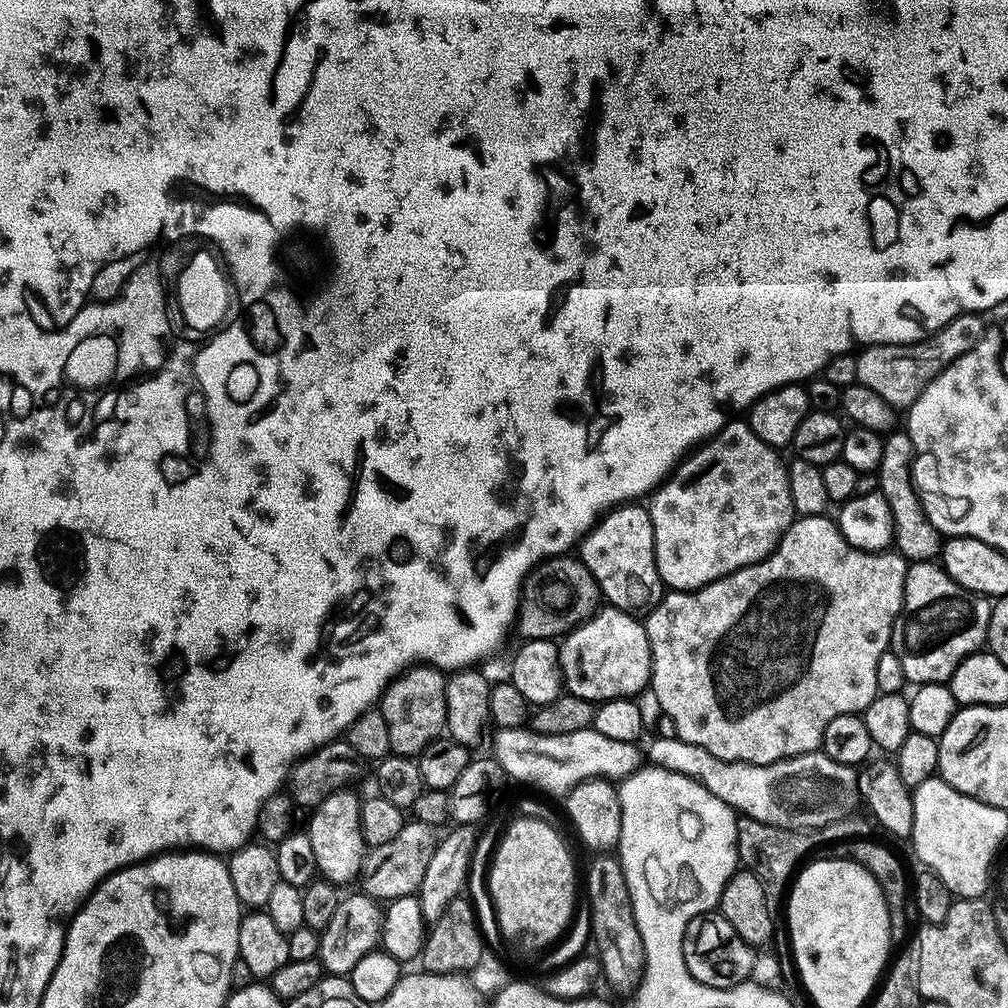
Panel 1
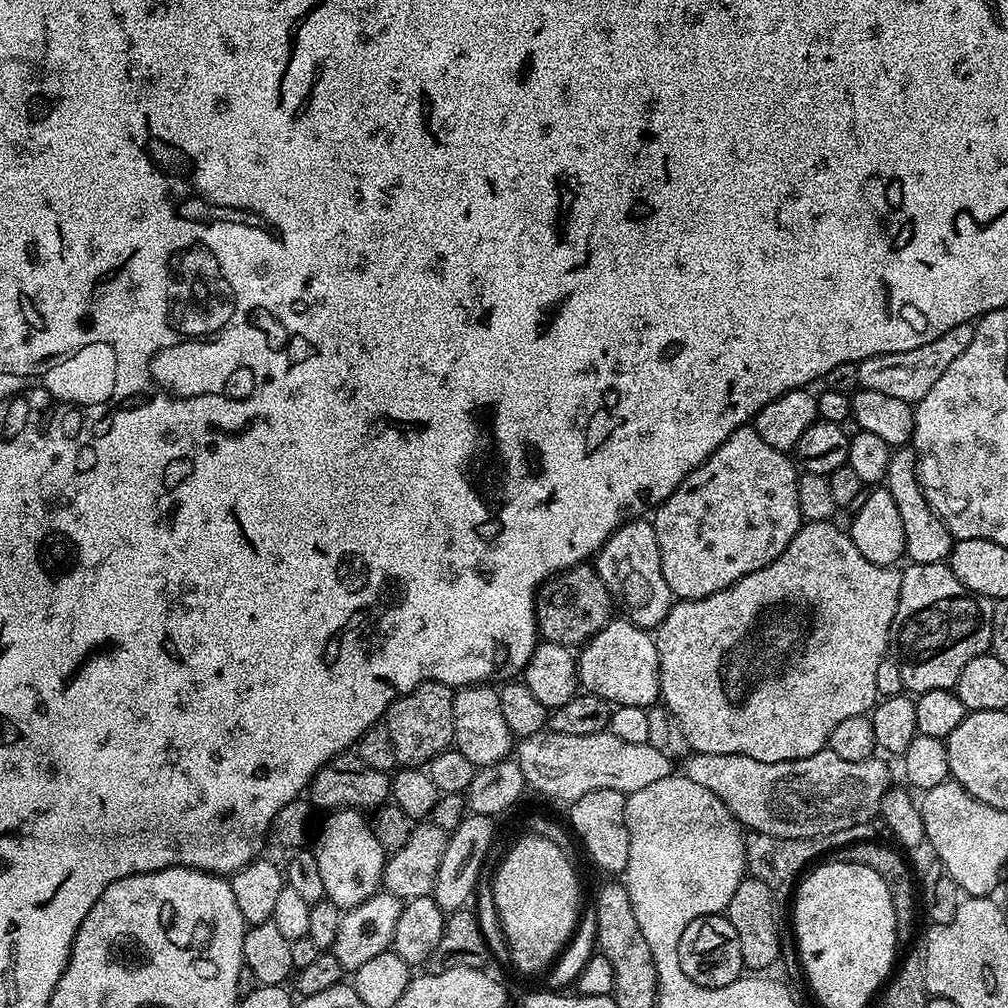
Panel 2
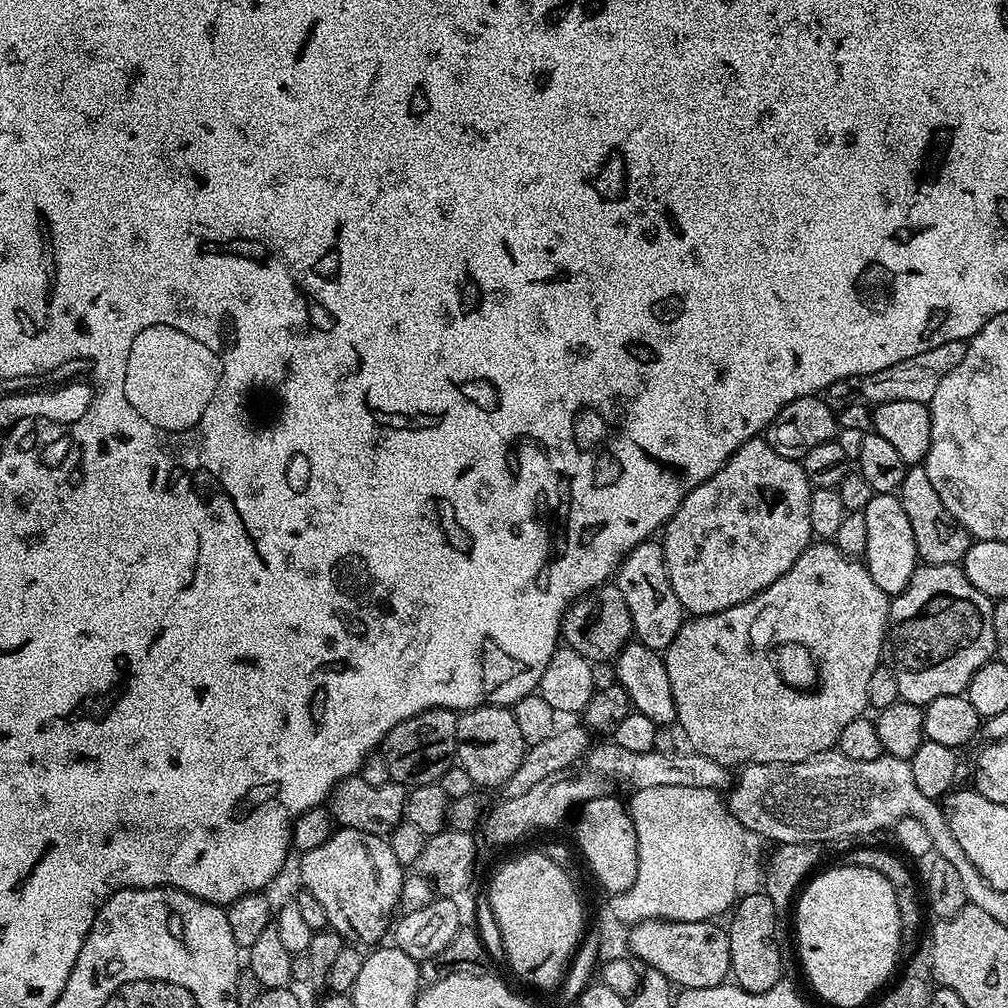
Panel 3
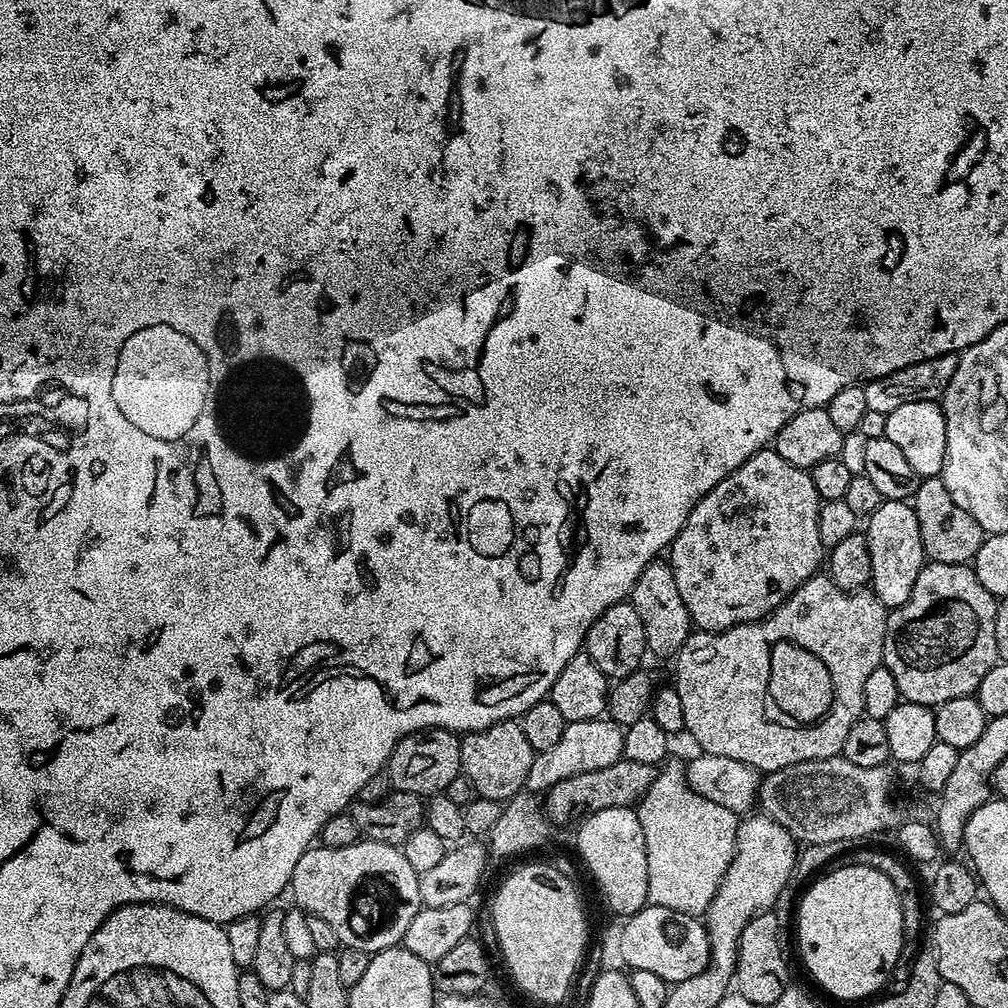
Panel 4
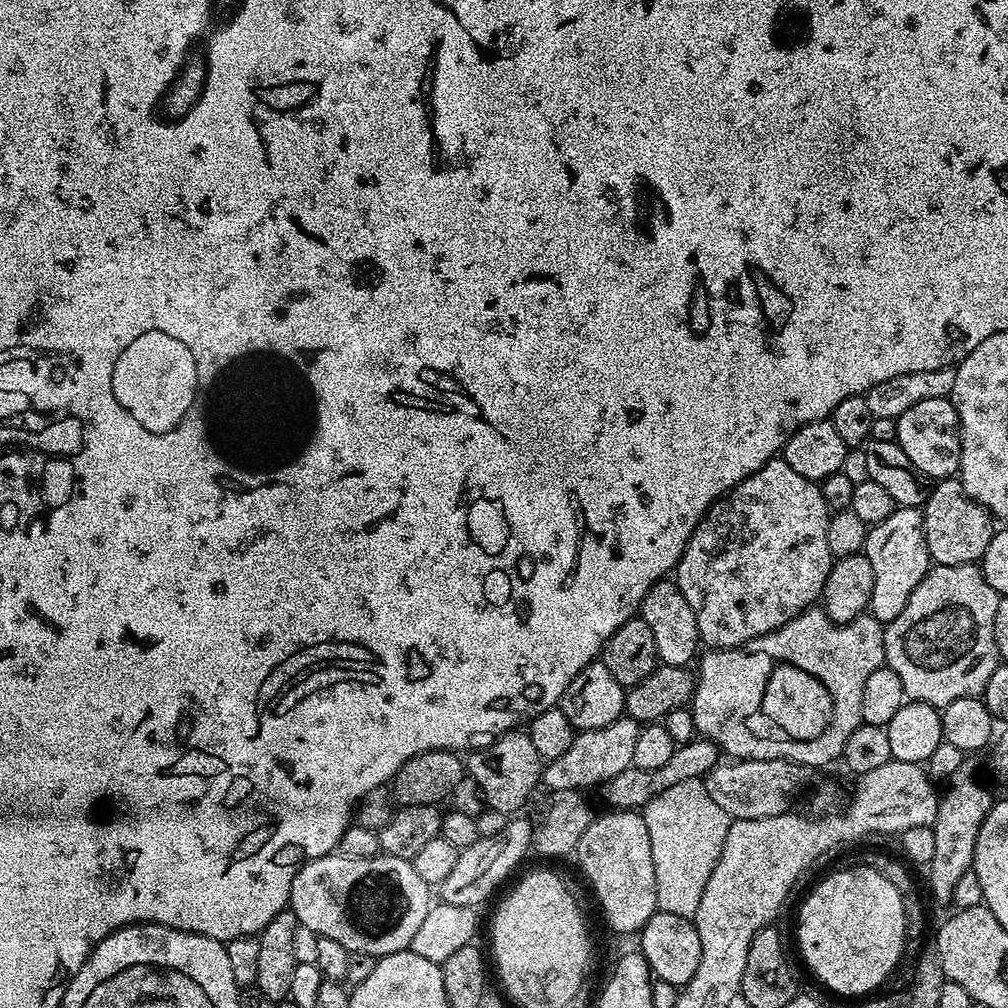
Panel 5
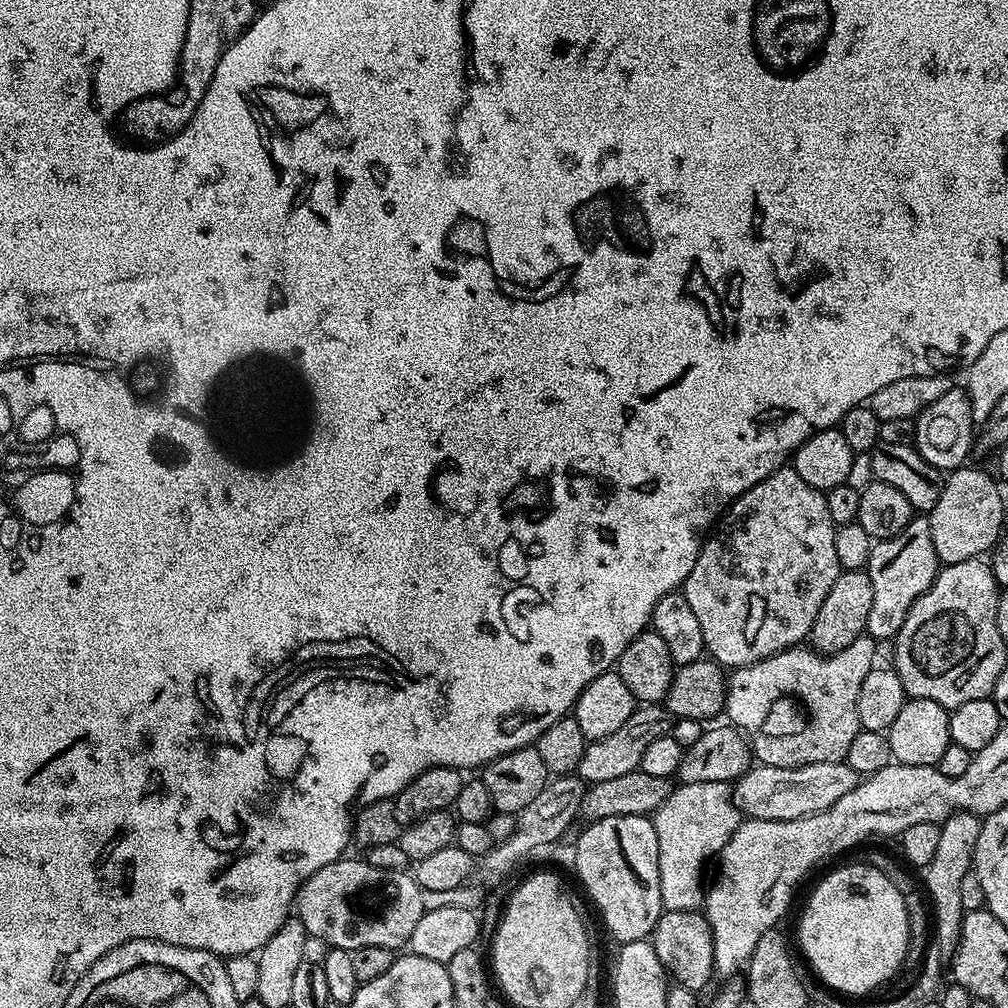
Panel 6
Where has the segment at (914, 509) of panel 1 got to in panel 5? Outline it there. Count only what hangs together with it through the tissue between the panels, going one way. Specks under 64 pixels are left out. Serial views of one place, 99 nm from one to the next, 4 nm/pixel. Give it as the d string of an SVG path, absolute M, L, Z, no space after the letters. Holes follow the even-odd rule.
M959 479L939 481L929 491L922 511L928 558L933 565L958 566L983 561L994 531L994 517L987 508L970 499Z

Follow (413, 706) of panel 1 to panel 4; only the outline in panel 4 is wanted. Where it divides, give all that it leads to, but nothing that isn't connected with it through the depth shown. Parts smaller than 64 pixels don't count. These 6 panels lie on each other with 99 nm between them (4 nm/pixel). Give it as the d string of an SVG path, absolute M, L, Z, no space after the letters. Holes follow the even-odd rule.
M424 728L403 736L394 746L386 765L391 787L421 798L447 793L450 782L461 775L460 736L448 728Z

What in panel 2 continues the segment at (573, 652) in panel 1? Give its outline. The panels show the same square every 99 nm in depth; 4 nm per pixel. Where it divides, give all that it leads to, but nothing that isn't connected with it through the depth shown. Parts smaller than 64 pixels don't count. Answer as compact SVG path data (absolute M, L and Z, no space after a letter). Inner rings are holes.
M614 618L579 649L576 671L579 687L585 693L600 696L613 706L638 706L648 710L652 703L660 700L660 663L656 641L645 629L639 628L627 618Z

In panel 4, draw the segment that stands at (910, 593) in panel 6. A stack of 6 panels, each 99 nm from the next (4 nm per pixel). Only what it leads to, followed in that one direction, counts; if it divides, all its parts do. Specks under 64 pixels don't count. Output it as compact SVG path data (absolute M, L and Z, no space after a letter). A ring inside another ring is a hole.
M884 500L878 510L874 510L874 514L867 517L866 524L870 561L873 566L871 591L875 592L885 608L901 608L910 598L910 590L914 582L918 582L918 574L926 563L916 512L909 501Z

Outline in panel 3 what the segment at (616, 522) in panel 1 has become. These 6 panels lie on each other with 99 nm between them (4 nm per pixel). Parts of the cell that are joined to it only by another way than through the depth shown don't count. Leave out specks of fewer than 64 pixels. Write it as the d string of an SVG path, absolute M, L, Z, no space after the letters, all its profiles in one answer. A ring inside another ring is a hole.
M655 539L646 540L628 552L620 567L616 569L614 583L618 590L622 590L626 610L630 610L635 639L642 646L663 654L670 642L678 638L678 630L686 619L682 602L678 602L678 594L674 594L674 586L666 570L663 543Z

